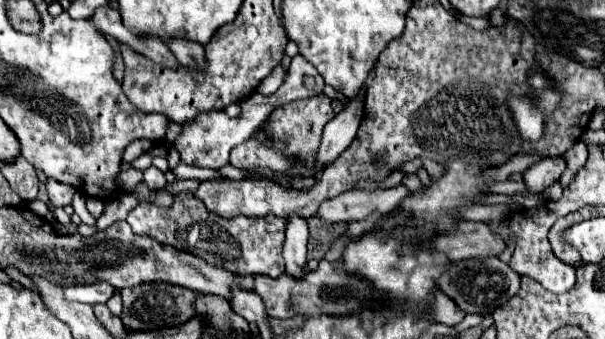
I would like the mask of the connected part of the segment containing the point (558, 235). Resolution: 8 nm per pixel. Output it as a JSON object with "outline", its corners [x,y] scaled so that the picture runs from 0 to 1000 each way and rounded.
{"outline":[[[945,628],[945,634],[936,634],[936,640],[922,646],[909,676],[909,723],[912,723],[916,746],[919,746],[919,758],[926,758],[929,770],[945,776],[945,782],[949,782],[949,770],[955,770],[952,764],[952,735],[945,735],[942,717],[932,705],[932,681],[942,676],[945,664],[952,664],[952,658],[955,658],[955,646]]]}

